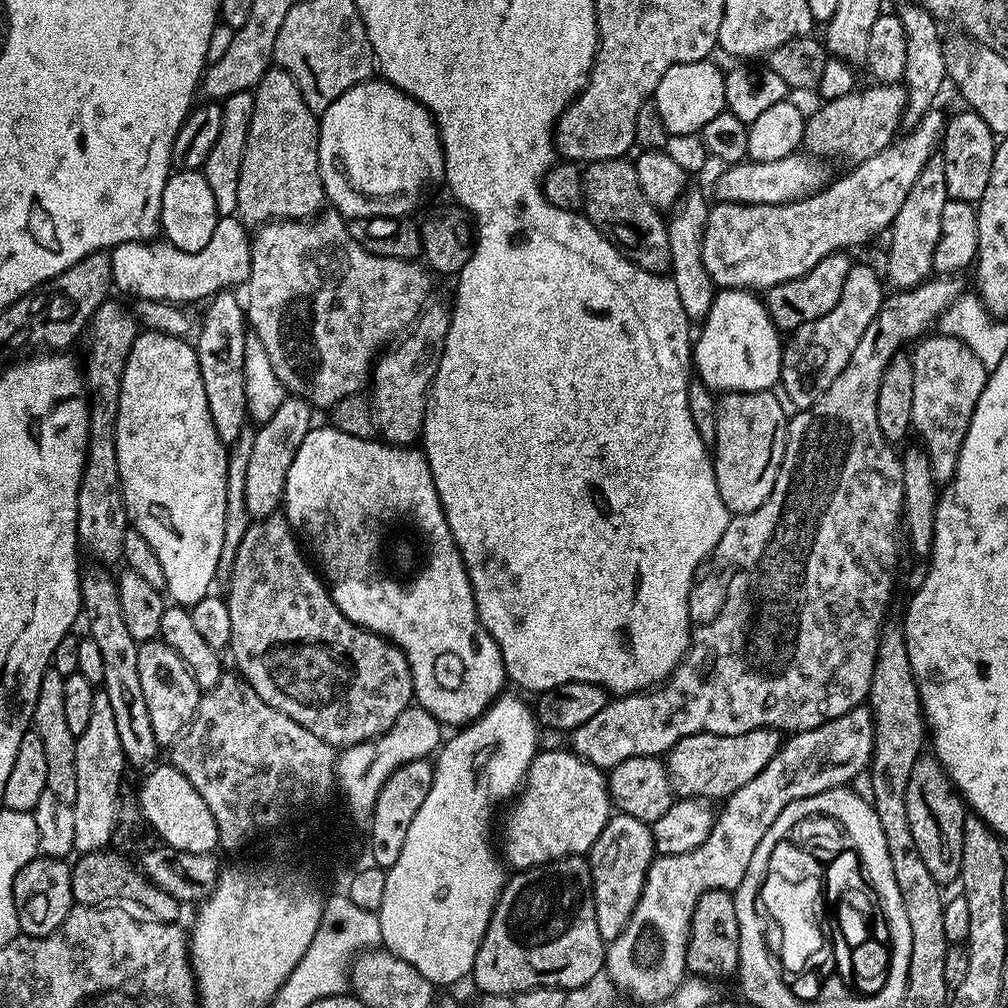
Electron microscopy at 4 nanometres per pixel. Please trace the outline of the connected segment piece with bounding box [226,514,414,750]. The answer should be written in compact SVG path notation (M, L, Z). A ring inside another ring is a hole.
M273 514L249 523L232 563L230 573L232 581L229 582L228 593L226 593L228 609L230 610L230 634L232 635L230 653L232 652L237 666L240 667L237 668L239 675L247 680L249 686L258 694L258 698L262 698L262 702L274 706L274 710L282 710L282 714L294 718L294 722L298 722L298 726L306 726L306 730L310 730L310 734L318 734L318 738L322 738L333 748L343 750L355 744L373 740L376 736L381 736L386 730L390 730L390 726L394 726L396 719L409 708L414 700L412 671L401 648L397 648L391 640L378 635L376 632L370 632L367 628L359 628L358 625L350 622L340 613L338 606L332 600L331 591L326 587L325 581L321 579L317 569L311 563L308 565L304 561L304 556L300 553L299 547L301 548L298 537L283 515Z

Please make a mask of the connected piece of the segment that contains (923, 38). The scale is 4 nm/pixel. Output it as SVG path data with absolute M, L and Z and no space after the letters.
M919 3L904 4L898 9L898 15L902 26L906 30L906 64L904 70L903 85L906 89L906 103L904 105L903 123L915 126L919 120L935 104L936 95L940 87L946 84L946 73L944 71L944 43L942 35L936 27L938 21Z

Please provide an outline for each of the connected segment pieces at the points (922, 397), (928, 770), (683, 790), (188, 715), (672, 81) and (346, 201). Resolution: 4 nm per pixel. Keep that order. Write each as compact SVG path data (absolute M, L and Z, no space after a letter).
M932 335L921 339L910 352L914 376L912 432L920 439L917 440L919 447L928 455L933 479L943 486L952 479L974 406L978 406L978 398L982 398L989 371L970 346L958 338Z
M921 754L910 770L910 782L906 782L906 815L910 818L910 830L914 834L914 843L918 845L918 854L922 854L922 862L926 862L926 870L930 870L937 884L955 885L962 866L966 805L935 755Z
M775 727L755 728L746 734L733 736L709 732L690 734L666 754L668 781L677 797L686 800L699 798L705 802L723 801L746 786L750 778L758 778L758 774L766 770L766 762L778 754L781 743L781 733Z
M159 638L146 640L140 644L138 678L142 678L142 690L146 694L146 707L150 709L150 722L154 725L154 738L157 745L171 745L191 724L192 717L196 715L196 707L202 695L200 687L194 682L190 670L186 670L186 662L182 662L182 658L178 658L178 654L174 654L174 650L170 650L170 646L166 646L164 641Z
M706 59L675 64L666 70L666 74L662 74L654 93L654 103L671 135L699 133L710 118L718 118L718 114L725 111L724 72L716 69L712 63L711 59Z
M369 78L362 84L355 84L346 94L342 94L332 103L332 105L319 117L320 121L320 145L318 154L320 155L320 173L324 183L325 197L330 201L331 207L345 218L355 218L357 216L399 216L401 218L412 214L416 208L416 203L424 196L424 191L431 184L441 183L444 180L444 145L440 142L440 130L436 126L436 121L432 115L423 108L413 96L408 96L383 78Z

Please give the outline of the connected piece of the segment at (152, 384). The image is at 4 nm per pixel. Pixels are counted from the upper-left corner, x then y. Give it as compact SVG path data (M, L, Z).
M141 331L124 363L118 398L116 457L120 489L131 527L150 542L150 550L162 562L162 574L166 574L167 595L181 606L194 605L209 595L213 591L212 579L220 572L228 454L229 449L218 438L218 430L214 430L210 406L206 406L206 386L202 386L195 347L187 339L168 332Z

